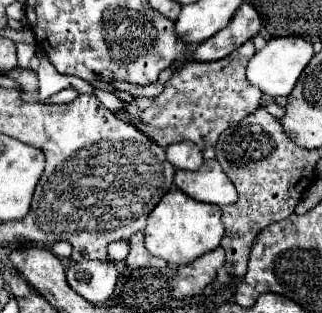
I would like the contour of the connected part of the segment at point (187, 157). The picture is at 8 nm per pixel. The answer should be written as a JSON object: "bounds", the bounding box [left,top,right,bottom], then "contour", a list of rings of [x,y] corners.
{"bounds":[167,142,203,170],"contour":[[[177,142],[167,148],[167,160],[177,170],[199,170],[203,164],[203,154],[193,142]]]}

